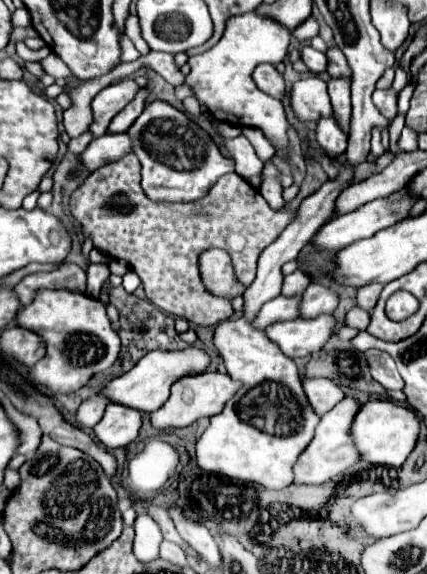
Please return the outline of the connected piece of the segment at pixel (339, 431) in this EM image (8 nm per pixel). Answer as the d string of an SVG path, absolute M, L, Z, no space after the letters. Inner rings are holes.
M345 397L339 405L335 405L329 413L325 413L321 417L321 423L317 425L315 439L299 455L299 461L295 463L295 483L321 485L321 483L333 479L335 475L343 473L345 469L349 469L357 461L361 461L361 453L355 447L353 437L351 437L351 425L353 425L355 415L359 413L359 407L361 407L361 403L355 397Z

